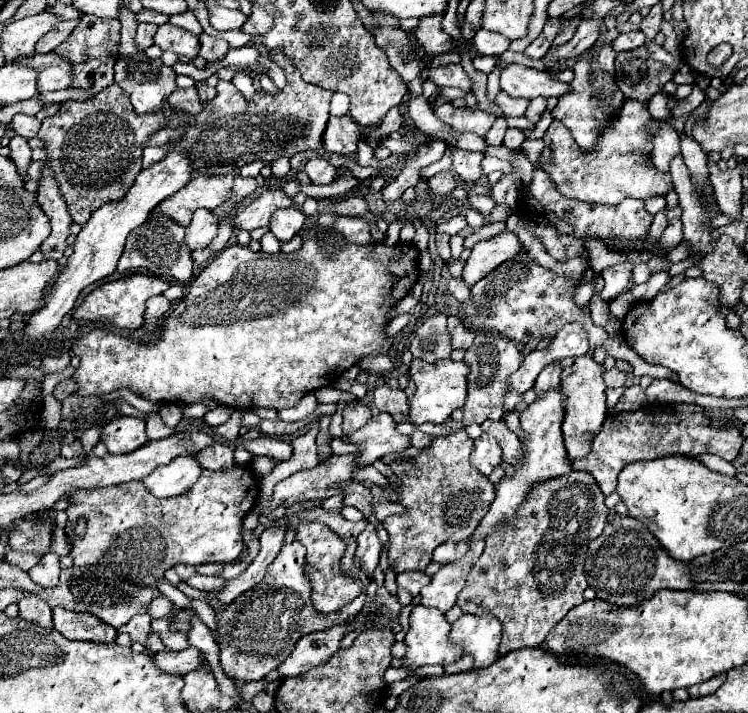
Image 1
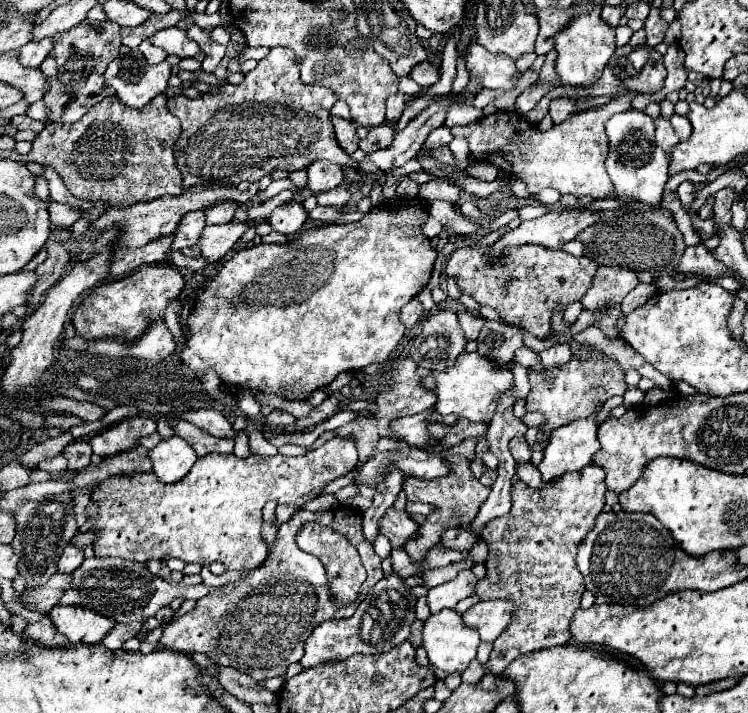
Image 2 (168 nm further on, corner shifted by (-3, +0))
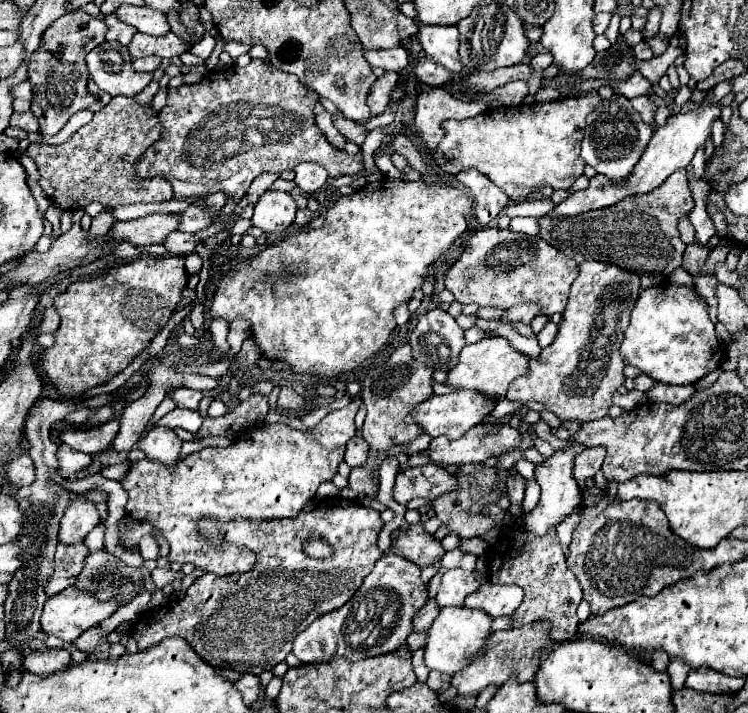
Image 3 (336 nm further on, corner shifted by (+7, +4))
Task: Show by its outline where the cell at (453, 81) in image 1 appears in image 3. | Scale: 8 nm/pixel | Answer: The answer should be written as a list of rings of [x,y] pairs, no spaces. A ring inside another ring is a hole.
[[[394,47],[388,51],[364,51],[364,57],[372,67],[382,67],[386,71],[402,73],[408,67],[408,51],[404,47]]]

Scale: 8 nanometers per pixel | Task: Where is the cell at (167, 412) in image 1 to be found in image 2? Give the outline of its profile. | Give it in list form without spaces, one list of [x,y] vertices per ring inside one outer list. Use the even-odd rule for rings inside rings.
[[[176,419],[174,429],[176,429],[176,435],[186,439],[194,447],[198,457],[204,457],[208,453],[232,453],[232,449],[234,449],[232,439],[222,439],[220,441],[220,437],[212,437],[206,431],[198,429],[196,425],[190,425],[186,421]]]

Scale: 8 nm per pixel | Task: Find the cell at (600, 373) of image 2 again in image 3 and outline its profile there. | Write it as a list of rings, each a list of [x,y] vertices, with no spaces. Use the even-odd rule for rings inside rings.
[[[586,261],[580,265],[580,275],[572,283],[570,299],[566,305],[566,311],[562,313],[562,323],[558,329],[558,335],[554,343],[546,349],[542,349],[540,357],[530,359],[530,367],[526,375],[514,379],[510,383],[510,389],[506,397],[510,401],[538,401],[544,405],[544,409],[552,411],[560,421],[566,419],[582,419],[582,421],[594,421],[604,415],[608,415],[608,407],[612,405],[612,393],[622,385],[624,379],[624,361],[620,357],[620,343],[628,325],[630,311],[638,299],[640,289],[640,277],[618,269],[610,263],[596,263]]]

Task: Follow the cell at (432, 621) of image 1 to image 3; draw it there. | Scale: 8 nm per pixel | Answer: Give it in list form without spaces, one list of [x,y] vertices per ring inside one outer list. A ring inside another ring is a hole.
[[[442,607],[438,617],[434,619],[432,627],[426,635],[426,647],[424,647],[424,663],[430,669],[436,669],[446,675],[454,675],[474,653],[478,653],[490,635],[492,619],[482,613],[480,609],[466,609],[466,607]]]

